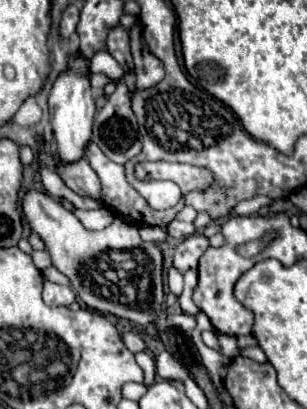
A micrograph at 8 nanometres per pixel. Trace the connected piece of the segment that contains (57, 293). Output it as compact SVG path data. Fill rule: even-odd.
M45 282L43 288L43 300L49 306L69 306L73 300L73 290L69 286L61 286L61 284L53 284L53 282Z

